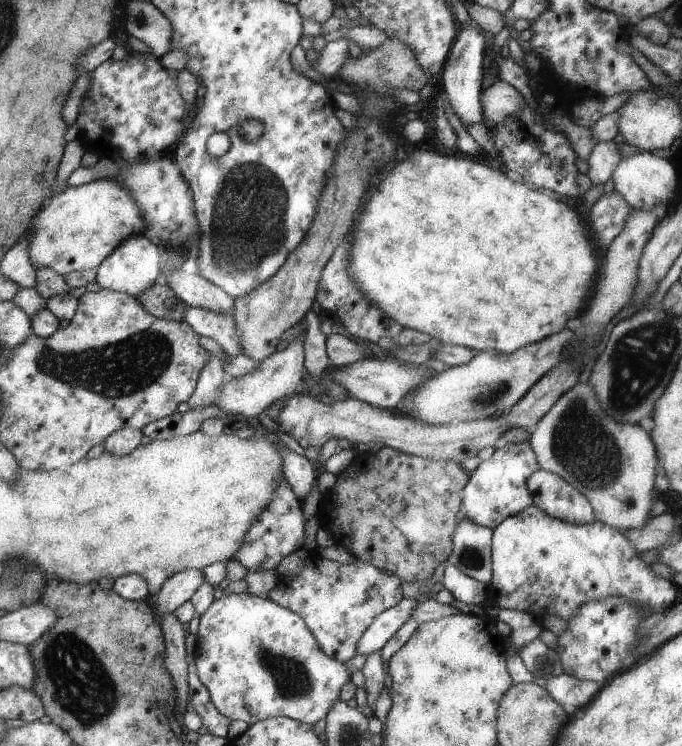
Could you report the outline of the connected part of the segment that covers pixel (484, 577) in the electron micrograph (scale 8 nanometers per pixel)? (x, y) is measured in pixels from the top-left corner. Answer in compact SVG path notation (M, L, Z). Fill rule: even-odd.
M461 512L452 534L452 553L448 562L469 578L488 585L494 575L493 535L492 528L466 520Z

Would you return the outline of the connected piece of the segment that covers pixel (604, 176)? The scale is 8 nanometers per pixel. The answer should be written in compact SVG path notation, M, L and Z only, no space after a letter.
M620 139L602 142L594 146L587 163L589 165L588 174L592 181L592 186L603 184L612 178L616 171L616 166L620 164L622 156L618 152Z

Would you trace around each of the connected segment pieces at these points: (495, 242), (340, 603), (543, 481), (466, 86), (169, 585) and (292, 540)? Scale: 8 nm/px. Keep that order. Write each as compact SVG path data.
M419 145L412 147L408 158L402 158L394 163L386 172L384 182L376 186L376 192L372 192L371 200L357 210L357 219L354 219L353 226L348 232L352 236L352 246L346 254L348 262L346 266L352 284L356 284L356 288L370 304L378 306L390 320L398 322L404 328L427 333L432 339L441 343L470 348L476 352L496 350L512 354L528 344L534 344L546 336L561 332L570 318L570 312L582 306L588 294L588 286L598 270L596 250L588 238L588 230L584 228L578 212L568 204L564 204L562 200L552 198L546 189L528 188L526 183L514 182L514 179L510 180L500 170L488 168L470 158L444 156L421 147Z
M317 550L309 552L304 562L298 574L279 578L268 599L302 617L323 652L332 660L345 663L357 655L360 636L372 620L404 599L404 582L393 573L388 574L360 560L350 564L327 560Z
M536 470L532 476L528 476L527 487L528 492L532 493L534 505L548 513L548 516L574 525L595 521L588 498L558 474Z
M470 18L464 24L464 30L460 36L456 36L455 44L452 44L451 55L448 56L444 74L442 74L442 85L454 112L460 117L463 124L470 126L474 122L482 122L482 104L480 104L480 94L482 94L482 78L484 78L484 50L486 50L486 32L473 19Z
M188 568L177 573L167 580L156 596L153 596L154 604L156 604L154 611L156 614L174 612L178 606L191 600L204 582L207 582L206 576L200 568Z
M282 476L284 480L280 482L280 487L276 488L276 492L272 494L272 502L268 504L268 508L252 522L252 527L246 534L244 534L244 539L242 540L242 546L240 550L236 552L235 556L232 556L232 560L236 560L240 566L246 568L246 570L256 570L256 572L268 572L268 570L277 569L280 565L280 562L286 556L289 556L291 553L294 553L294 550L298 549L298 544L301 547L304 546L304 516L302 516L302 500L298 498L295 494L295 490L292 489L292 486L286 481L286 478Z

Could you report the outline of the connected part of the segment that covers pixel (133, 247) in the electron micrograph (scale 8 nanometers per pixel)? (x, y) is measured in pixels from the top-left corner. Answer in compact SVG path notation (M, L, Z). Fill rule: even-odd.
M132 232L99 265L95 282L100 284L101 289L114 290L136 297L151 288L152 284L159 282L161 272L160 253L159 247L148 240L143 233Z

